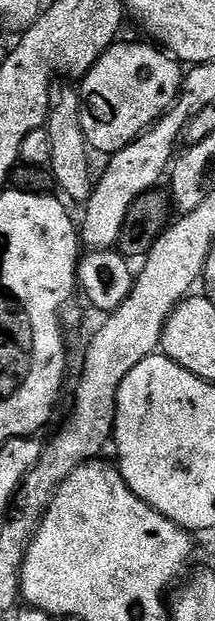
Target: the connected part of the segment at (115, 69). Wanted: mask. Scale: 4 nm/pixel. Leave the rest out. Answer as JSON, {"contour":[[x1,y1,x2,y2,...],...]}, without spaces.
{"contour":[[116,42,107,52,100,54,92,70,88,70,88,74,80,80,82,88,80,87,78,113,86,135,86,143,95,153,113,154,124,150,137,136,147,132,174,105,182,90,184,68,173,56,153,43,150,43,151,45,122,43]]}

